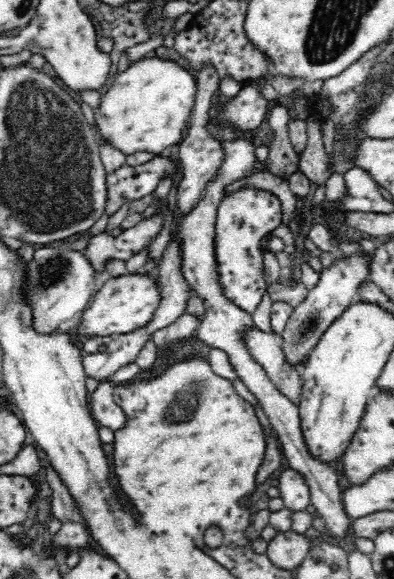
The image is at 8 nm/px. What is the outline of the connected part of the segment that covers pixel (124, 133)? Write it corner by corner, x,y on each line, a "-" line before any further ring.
142,58
116,75
111,86
101,95
99,107
91,107
94,124
89,125
99,147
109,144
125,156
138,151
159,155
163,149
180,143
183,127
192,113
195,96
195,79
187,69
165,59

